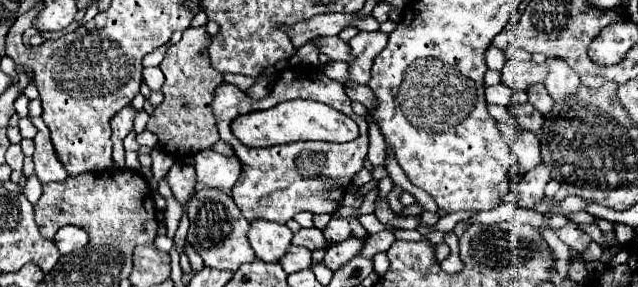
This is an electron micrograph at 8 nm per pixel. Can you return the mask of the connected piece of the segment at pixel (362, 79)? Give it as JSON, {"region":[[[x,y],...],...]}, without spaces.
{"region":[[[360,31],[356,37],[352,37],[348,41],[348,45],[350,45],[350,51],[354,55],[352,63],[348,61],[348,73],[352,69],[350,79],[360,83],[360,85],[366,85],[370,81],[372,61],[388,45],[388,35],[382,31],[376,31],[376,33]]]}

